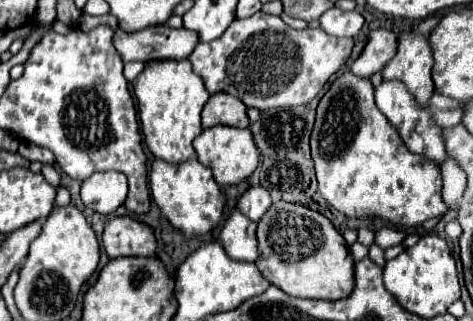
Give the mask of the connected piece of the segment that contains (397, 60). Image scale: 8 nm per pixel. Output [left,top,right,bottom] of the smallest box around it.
[381,32,433,106]

